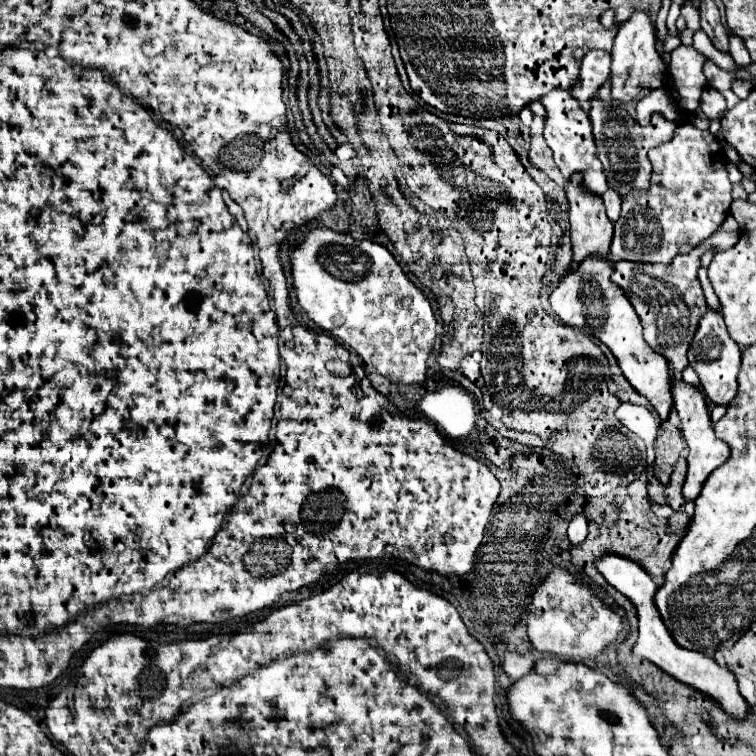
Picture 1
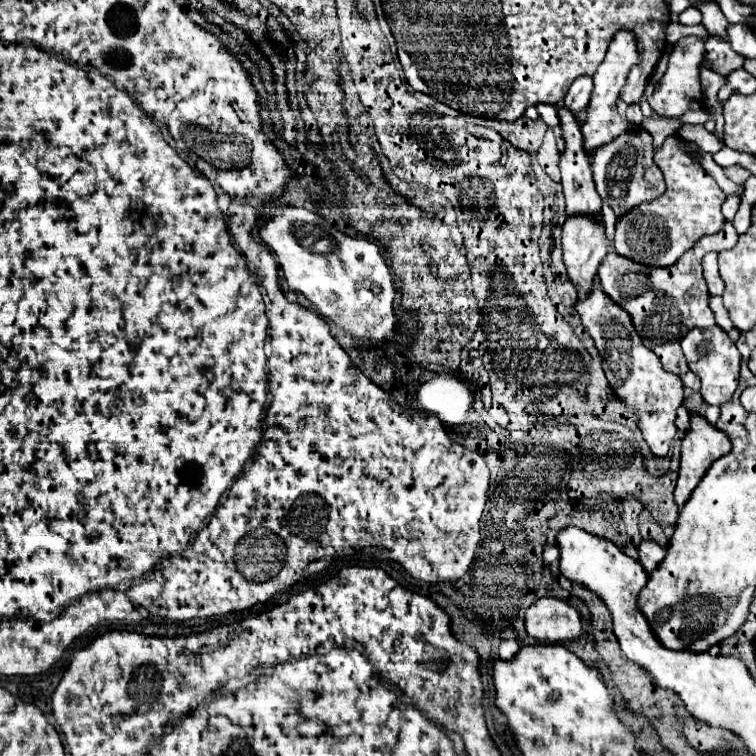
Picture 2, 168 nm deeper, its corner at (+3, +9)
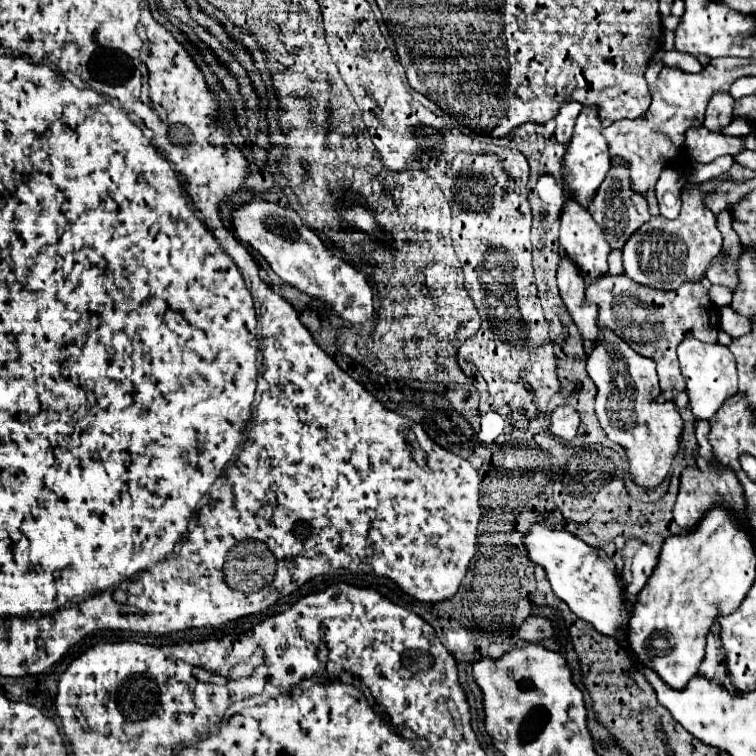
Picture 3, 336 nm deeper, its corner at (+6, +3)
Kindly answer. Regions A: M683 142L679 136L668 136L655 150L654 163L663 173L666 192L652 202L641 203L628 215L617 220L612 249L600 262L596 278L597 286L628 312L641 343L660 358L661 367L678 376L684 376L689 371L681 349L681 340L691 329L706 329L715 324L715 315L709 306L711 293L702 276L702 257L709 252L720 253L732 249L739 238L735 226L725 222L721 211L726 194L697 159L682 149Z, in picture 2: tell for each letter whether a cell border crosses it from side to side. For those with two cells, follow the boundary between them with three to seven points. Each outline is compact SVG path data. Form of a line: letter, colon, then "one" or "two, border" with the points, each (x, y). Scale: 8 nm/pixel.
A: two, border (724, 221), (719, 231), (702, 236), (669, 266), (641, 265), (612, 249)

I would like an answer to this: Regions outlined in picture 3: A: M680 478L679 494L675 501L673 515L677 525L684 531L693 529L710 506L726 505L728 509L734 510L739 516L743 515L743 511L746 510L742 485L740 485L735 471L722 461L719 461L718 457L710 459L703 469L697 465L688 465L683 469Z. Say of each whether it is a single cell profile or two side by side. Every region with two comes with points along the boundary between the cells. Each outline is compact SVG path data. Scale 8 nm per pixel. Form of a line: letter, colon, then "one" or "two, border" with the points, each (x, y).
A: one

